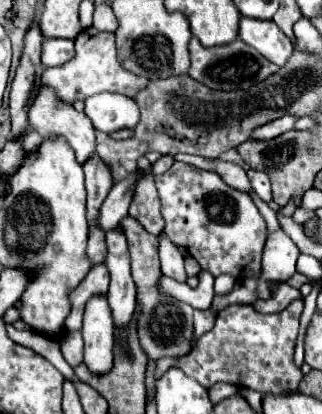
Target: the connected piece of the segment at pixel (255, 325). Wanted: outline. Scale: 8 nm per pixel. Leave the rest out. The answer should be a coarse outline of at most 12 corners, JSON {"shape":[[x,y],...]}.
{"shape":[[303,300],[233,304],[175,368],[263,394],[297,390]]}

